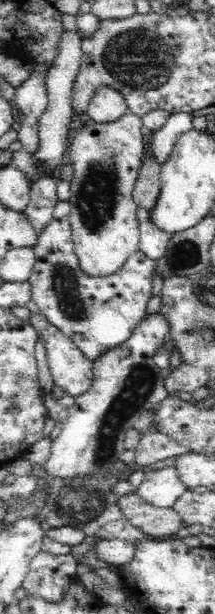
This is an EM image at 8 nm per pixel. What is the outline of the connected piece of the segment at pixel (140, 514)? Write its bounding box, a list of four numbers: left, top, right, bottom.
[116,489,184,540]

